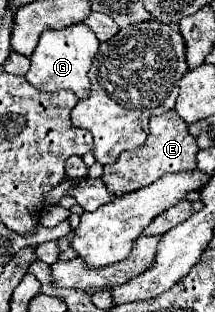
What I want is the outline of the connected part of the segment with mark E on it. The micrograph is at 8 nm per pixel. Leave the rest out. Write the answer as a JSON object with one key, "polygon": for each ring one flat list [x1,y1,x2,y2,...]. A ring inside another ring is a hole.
{"polygon":[[166,111,158,117,150,119,150,135,144,145,120,153,116,163,104,165,102,181,108,185,112,195,136,191,154,183,164,173,178,173,178,171,194,171,196,169,196,153,198,145,188,133,188,123,176,115,176,111]]}

